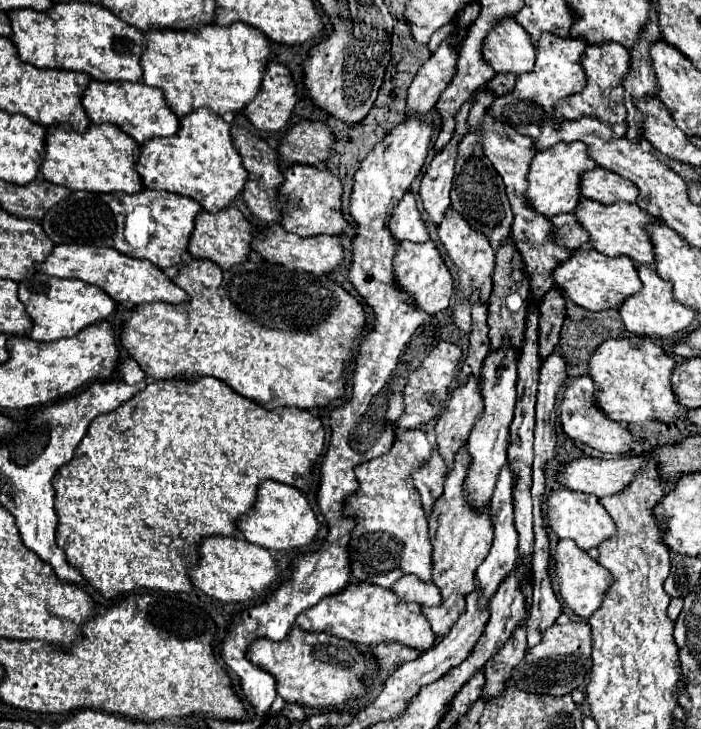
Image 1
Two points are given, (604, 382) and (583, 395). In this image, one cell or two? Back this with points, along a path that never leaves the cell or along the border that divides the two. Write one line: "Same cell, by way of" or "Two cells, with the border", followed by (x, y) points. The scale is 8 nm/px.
Two cells, with the border (588, 375), (593, 379), (593, 384), (595, 384), (594, 397), (597, 406), (603, 411), (603, 414), (615, 422), (625, 424)

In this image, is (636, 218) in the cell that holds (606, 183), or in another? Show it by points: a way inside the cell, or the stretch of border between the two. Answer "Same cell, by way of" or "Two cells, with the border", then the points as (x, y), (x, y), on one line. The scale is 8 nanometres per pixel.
Two cells, with the border (582, 197), (588, 198), (589, 200), (596, 200), (601, 204), (608, 205), (614, 203), (635, 202)

